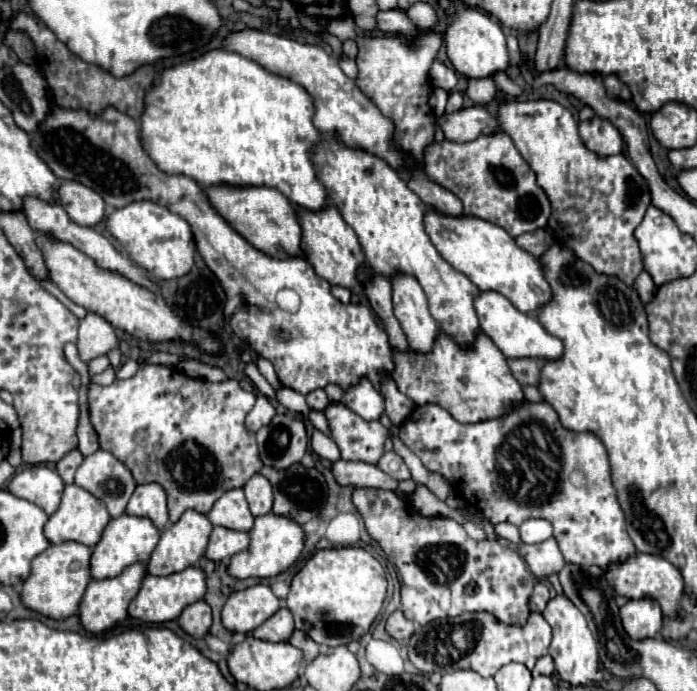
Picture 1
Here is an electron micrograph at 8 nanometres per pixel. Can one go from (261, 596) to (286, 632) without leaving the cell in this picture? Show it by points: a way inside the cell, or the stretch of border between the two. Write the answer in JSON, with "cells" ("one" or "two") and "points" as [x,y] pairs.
{"cells":"two","points":[[251,634],[254,630],[256,630],[256,628],[258,628],[258,626],[261,626],[264,622],[266,622],[268,618],[271,618],[284,604]]}

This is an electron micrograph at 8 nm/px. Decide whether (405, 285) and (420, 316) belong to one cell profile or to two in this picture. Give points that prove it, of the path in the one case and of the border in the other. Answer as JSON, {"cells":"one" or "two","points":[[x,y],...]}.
{"cells":"one","points":[[417,298]]}

